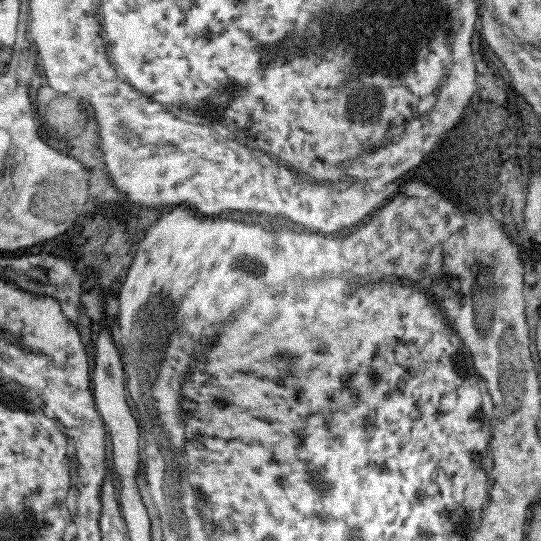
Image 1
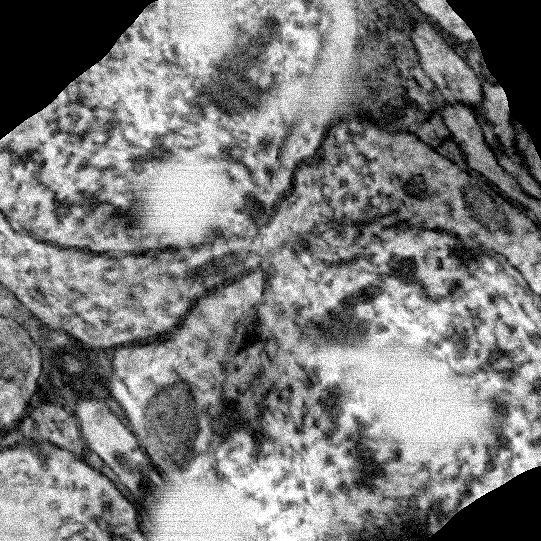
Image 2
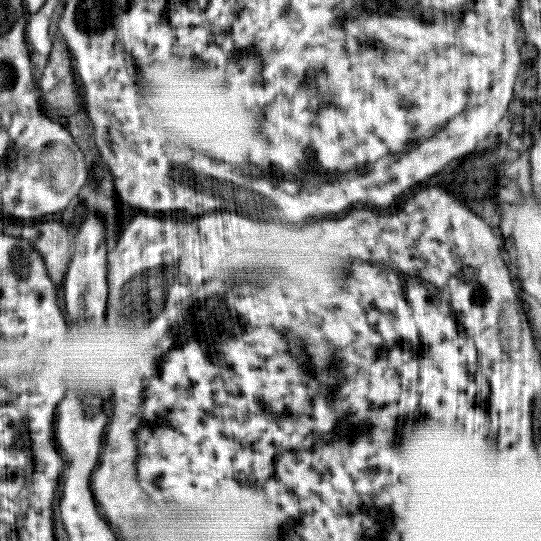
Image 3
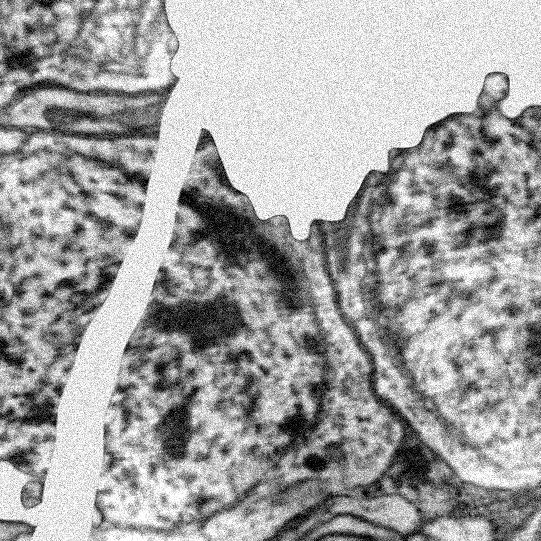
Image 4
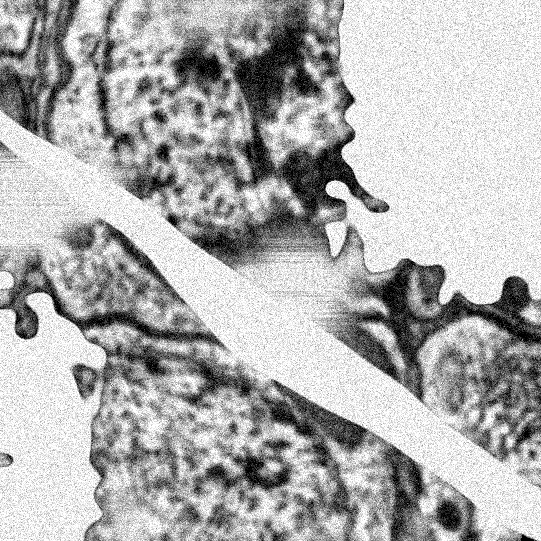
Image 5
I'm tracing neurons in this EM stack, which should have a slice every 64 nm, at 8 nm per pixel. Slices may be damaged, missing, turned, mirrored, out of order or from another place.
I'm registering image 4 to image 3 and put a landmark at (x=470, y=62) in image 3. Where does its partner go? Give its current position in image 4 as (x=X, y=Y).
(x=508, y=430)

